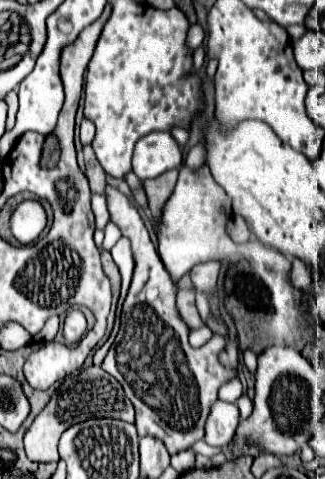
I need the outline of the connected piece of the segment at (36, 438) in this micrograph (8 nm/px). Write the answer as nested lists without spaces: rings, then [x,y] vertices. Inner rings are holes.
[[[92,366],[82,370],[76,376],[68,376],[58,392],[52,396],[48,406],[36,416],[30,430],[24,436],[24,450],[26,456],[34,462],[58,462],[58,440],[64,430],[70,426],[90,420],[90,418],[118,418],[124,422],[134,422],[134,408],[132,402],[126,398],[118,380],[114,380],[108,372],[100,366]]]

